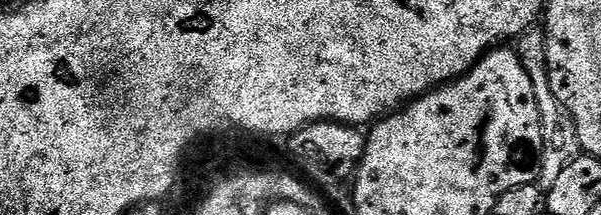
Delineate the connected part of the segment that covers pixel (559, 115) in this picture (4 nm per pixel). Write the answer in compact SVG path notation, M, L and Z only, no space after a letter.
M542 28L528 29L517 41L517 52L523 61L525 71L529 79L533 79L533 87L537 95L537 107L541 111L541 127L543 128L543 158L541 159L541 171L538 184L542 189L549 190L561 171L573 163L573 159L580 156L579 140L577 139L577 127L569 115L569 111L555 98L549 87L549 71L547 70L547 38Z

